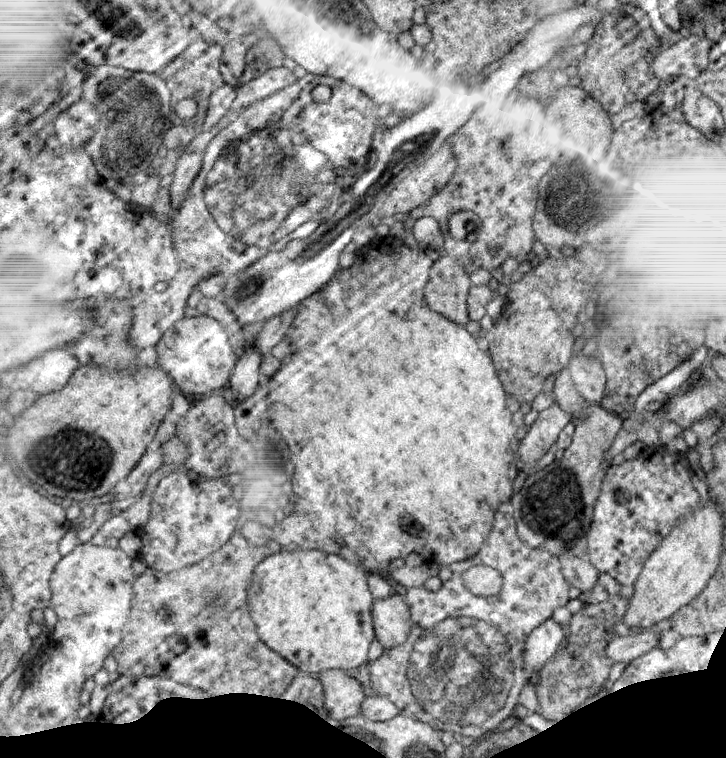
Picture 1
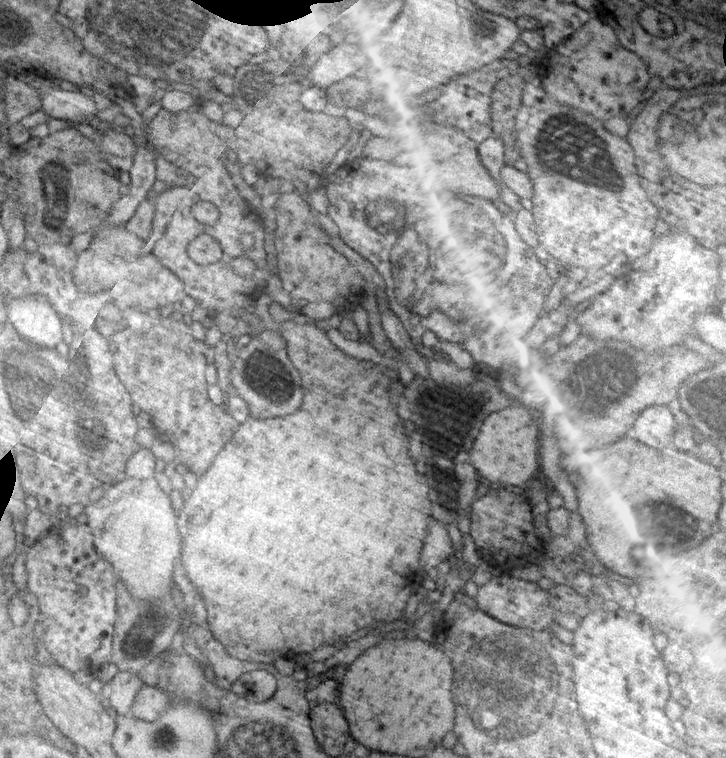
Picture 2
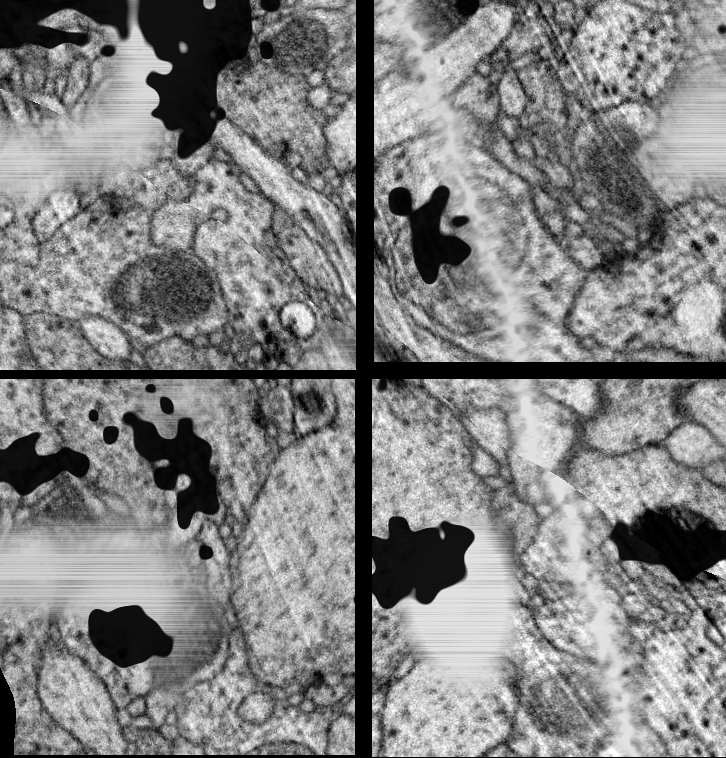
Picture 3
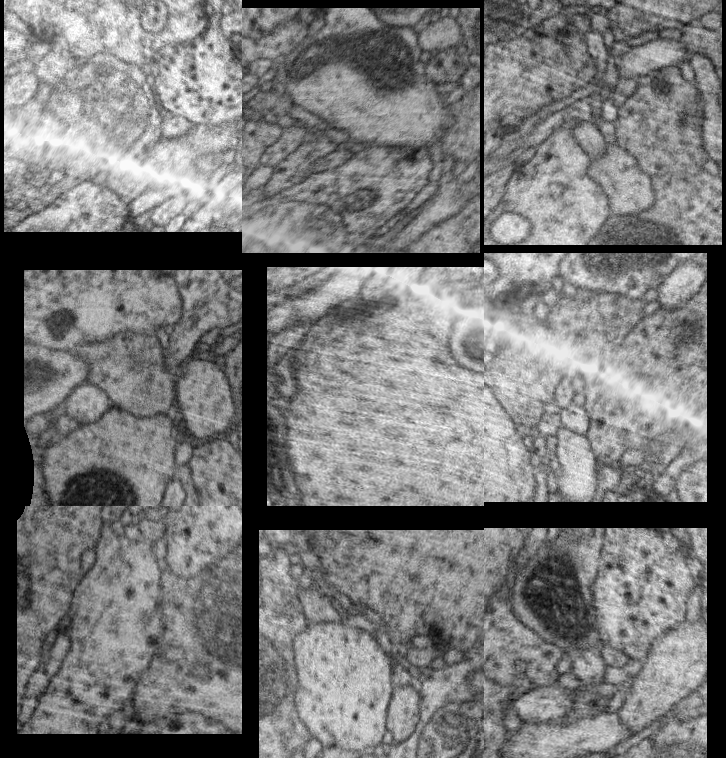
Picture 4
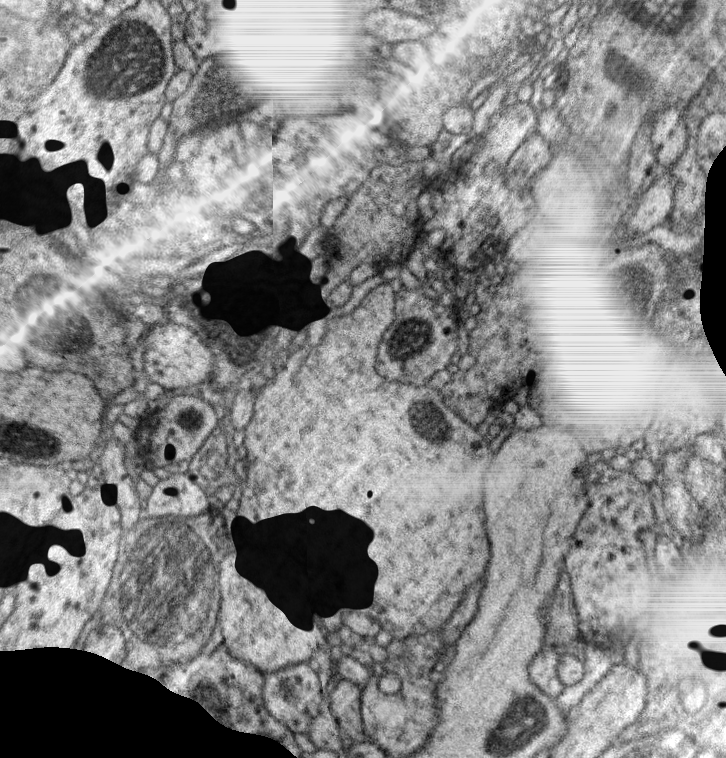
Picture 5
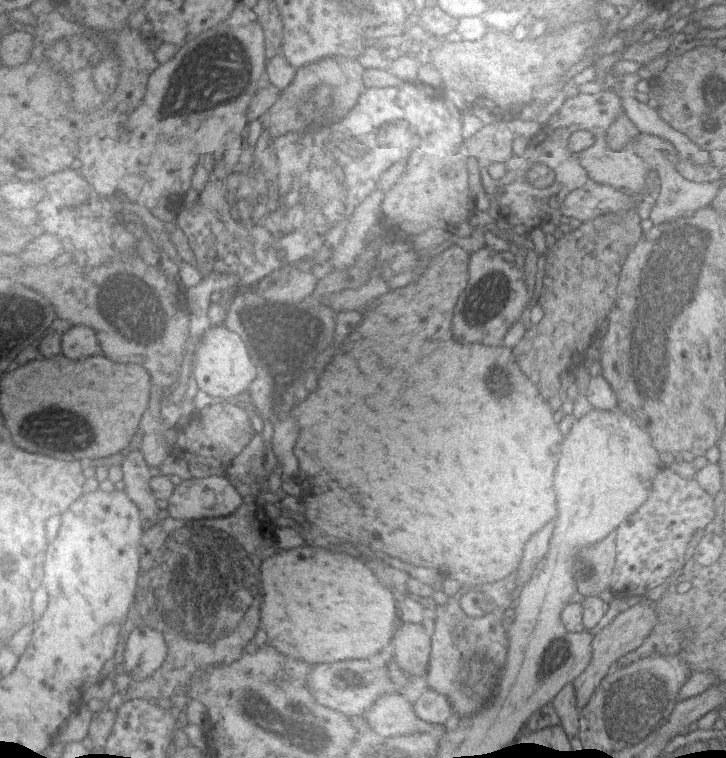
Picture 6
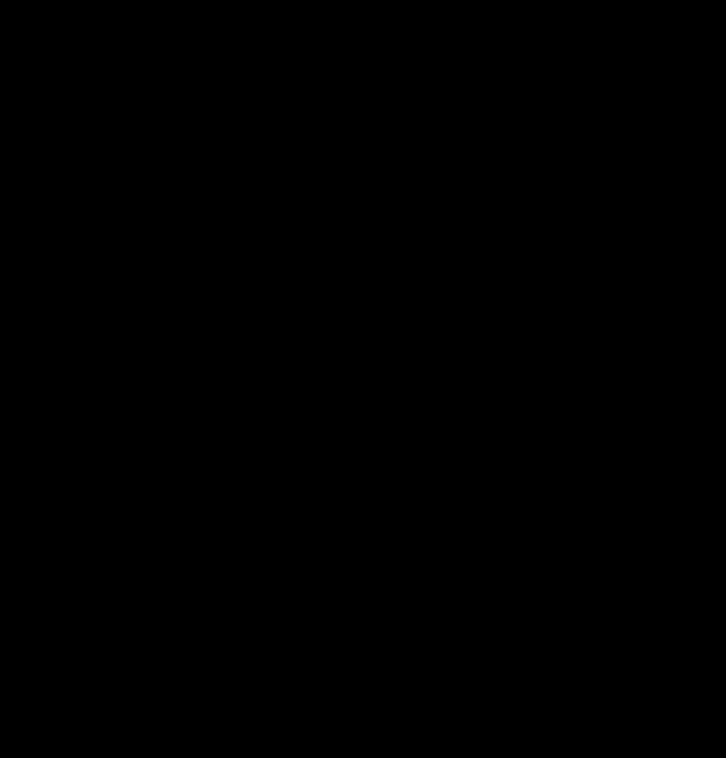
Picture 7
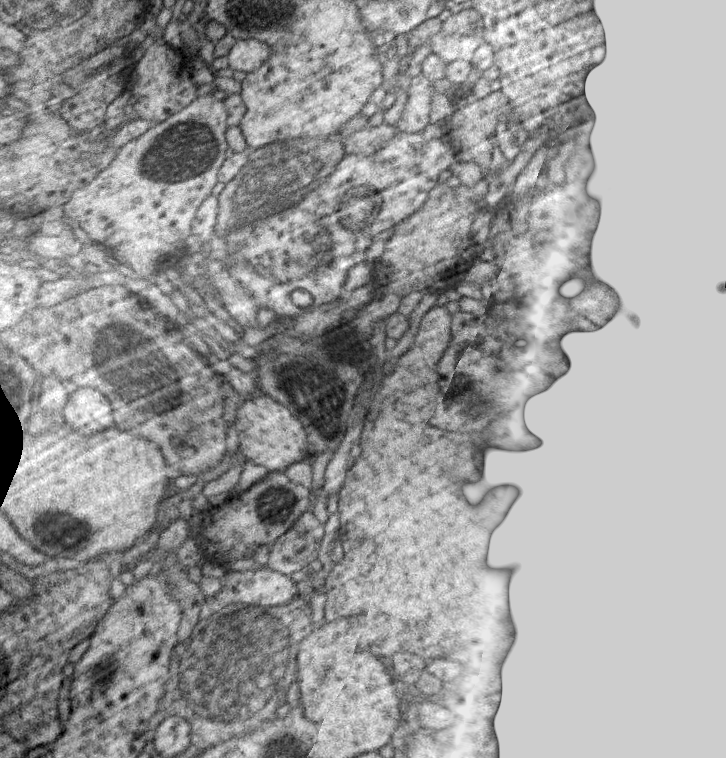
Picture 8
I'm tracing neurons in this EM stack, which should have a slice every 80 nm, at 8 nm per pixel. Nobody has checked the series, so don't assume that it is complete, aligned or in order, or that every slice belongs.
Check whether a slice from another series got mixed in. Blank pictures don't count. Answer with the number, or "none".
none

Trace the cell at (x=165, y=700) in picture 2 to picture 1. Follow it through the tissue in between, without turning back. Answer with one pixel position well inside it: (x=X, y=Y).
(x=542, y=641)

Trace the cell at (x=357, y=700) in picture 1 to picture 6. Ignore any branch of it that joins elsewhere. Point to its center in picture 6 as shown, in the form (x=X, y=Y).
(x=392, y=716)

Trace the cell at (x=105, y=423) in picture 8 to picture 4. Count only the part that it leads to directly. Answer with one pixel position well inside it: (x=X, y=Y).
(x=86, y=403)

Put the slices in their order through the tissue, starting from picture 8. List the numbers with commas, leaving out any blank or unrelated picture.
8, 5, 6, 2, 4, 3, 1

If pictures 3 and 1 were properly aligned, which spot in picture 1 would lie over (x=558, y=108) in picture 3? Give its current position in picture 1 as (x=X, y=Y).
(x=181, y=71)

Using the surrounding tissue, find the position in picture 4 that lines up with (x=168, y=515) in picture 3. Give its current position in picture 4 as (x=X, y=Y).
(x=587, y=445)

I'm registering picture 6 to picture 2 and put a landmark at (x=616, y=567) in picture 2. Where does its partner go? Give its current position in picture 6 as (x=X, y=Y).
(x=107, y=453)

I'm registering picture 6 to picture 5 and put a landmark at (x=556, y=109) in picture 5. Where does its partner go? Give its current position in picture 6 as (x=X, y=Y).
(x=652, y=109)

